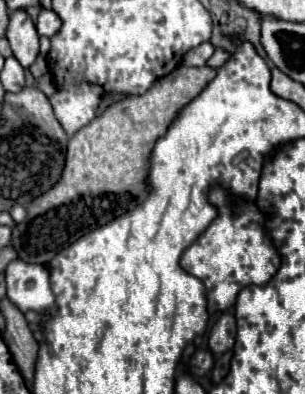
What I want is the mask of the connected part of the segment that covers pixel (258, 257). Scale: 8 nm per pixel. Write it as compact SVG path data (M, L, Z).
M212 187L210 201L218 207L218 217L210 227L182 253L180 265L190 275L196 275L208 293L208 311L232 309L236 295L246 285L266 285L280 267L280 255L264 229L264 215L256 203L230 205L230 199L222 187Z

